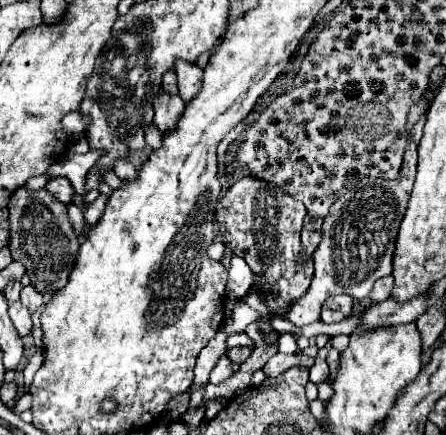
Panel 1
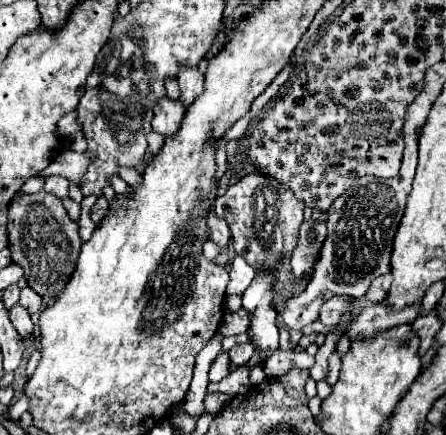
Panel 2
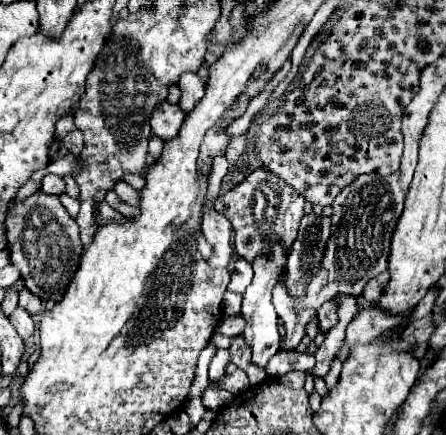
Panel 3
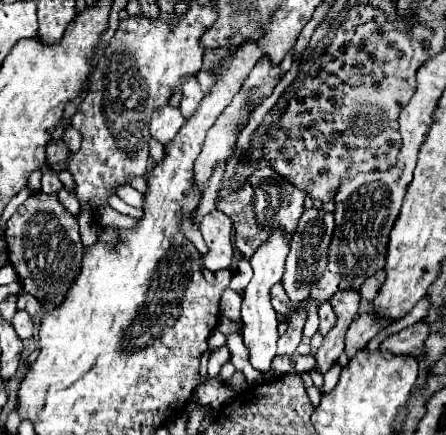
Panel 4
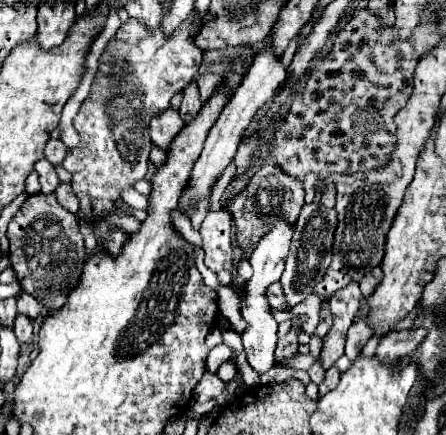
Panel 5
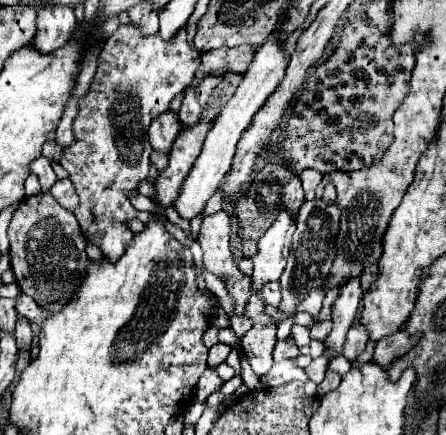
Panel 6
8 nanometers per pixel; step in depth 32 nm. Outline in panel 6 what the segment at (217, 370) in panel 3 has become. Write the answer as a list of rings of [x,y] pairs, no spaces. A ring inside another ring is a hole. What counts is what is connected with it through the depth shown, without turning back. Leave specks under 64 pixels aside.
[[[216,344],[216,346],[212,346],[210,348],[210,354],[208,354],[208,366],[210,368],[216,368],[220,362],[224,362],[226,358],[228,358],[228,354],[230,354],[230,346],[226,346],[226,344]]]

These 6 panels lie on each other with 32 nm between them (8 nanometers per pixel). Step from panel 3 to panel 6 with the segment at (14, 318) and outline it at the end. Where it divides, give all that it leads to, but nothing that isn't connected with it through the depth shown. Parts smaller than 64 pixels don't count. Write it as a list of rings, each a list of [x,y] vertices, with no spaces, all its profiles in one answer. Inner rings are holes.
[[[20,318],[20,320],[16,322],[14,336],[16,336],[16,340],[18,340],[18,348],[20,348],[20,350],[24,350],[24,348],[30,346],[30,342],[32,342],[32,328],[30,328],[30,322],[28,322],[26,318]]]

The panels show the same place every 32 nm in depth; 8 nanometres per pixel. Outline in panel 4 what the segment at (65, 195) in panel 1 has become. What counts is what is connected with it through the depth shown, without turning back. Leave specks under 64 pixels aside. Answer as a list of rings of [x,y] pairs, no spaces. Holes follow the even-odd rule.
[[[44,168],[44,176],[42,176],[42,192],[46,194],[56,194],[64,184],[60,182],[58,174],[54,174],[52,170]]]

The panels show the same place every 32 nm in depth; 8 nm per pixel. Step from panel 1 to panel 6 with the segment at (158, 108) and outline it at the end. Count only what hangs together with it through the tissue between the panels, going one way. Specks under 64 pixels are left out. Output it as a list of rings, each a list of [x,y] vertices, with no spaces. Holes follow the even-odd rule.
[[[164,112],[158,118],[152,120],[150,128],[148,128],[148,136],[150,136],[150,144],[154,150],[168,154],[172,142],[176,140],[178,132],[182,130],[182,122],[178,118],[178,114],[174,112]]]

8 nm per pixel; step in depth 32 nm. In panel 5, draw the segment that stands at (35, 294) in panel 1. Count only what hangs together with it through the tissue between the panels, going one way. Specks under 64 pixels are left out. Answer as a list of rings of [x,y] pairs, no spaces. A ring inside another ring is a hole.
[[[20,292],[16,300],[18,300],[18,312],[24,312],[24,314],[28,314],[32,320],[40,316],[40,312],[42,312],[42,306],[36,302],[36,298],[34,298],[34,296],[28,296],[26,292]]]

